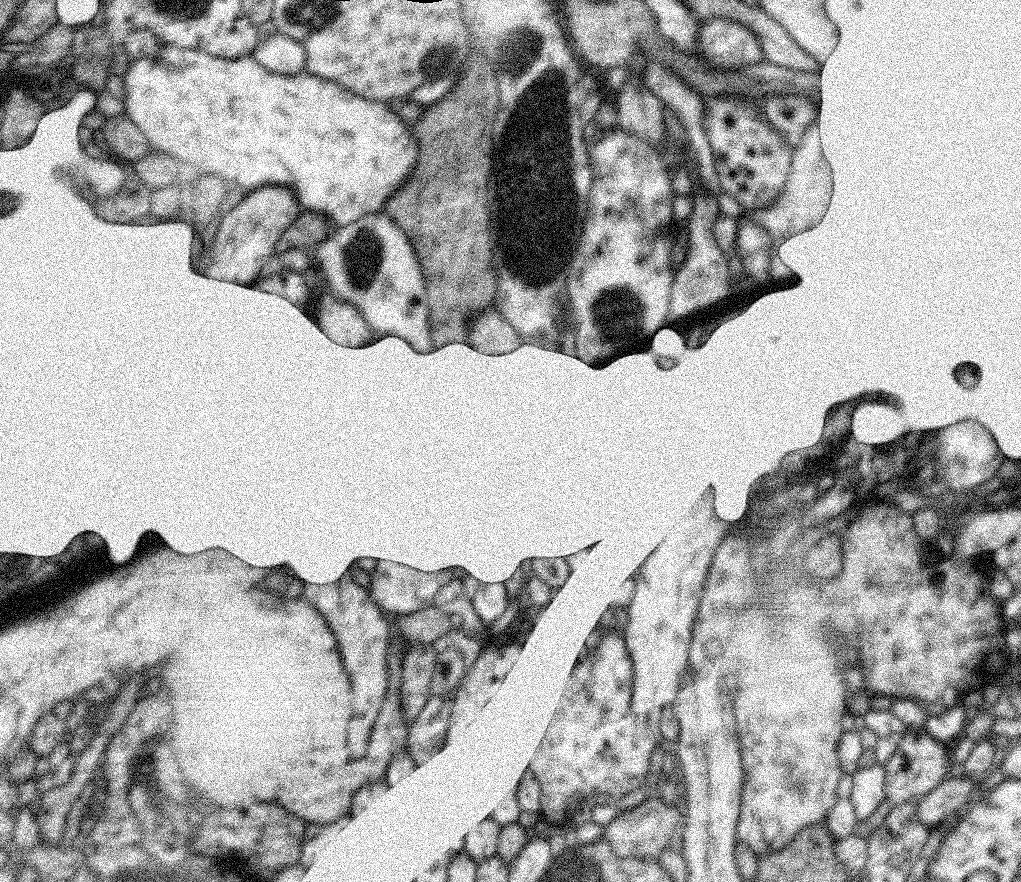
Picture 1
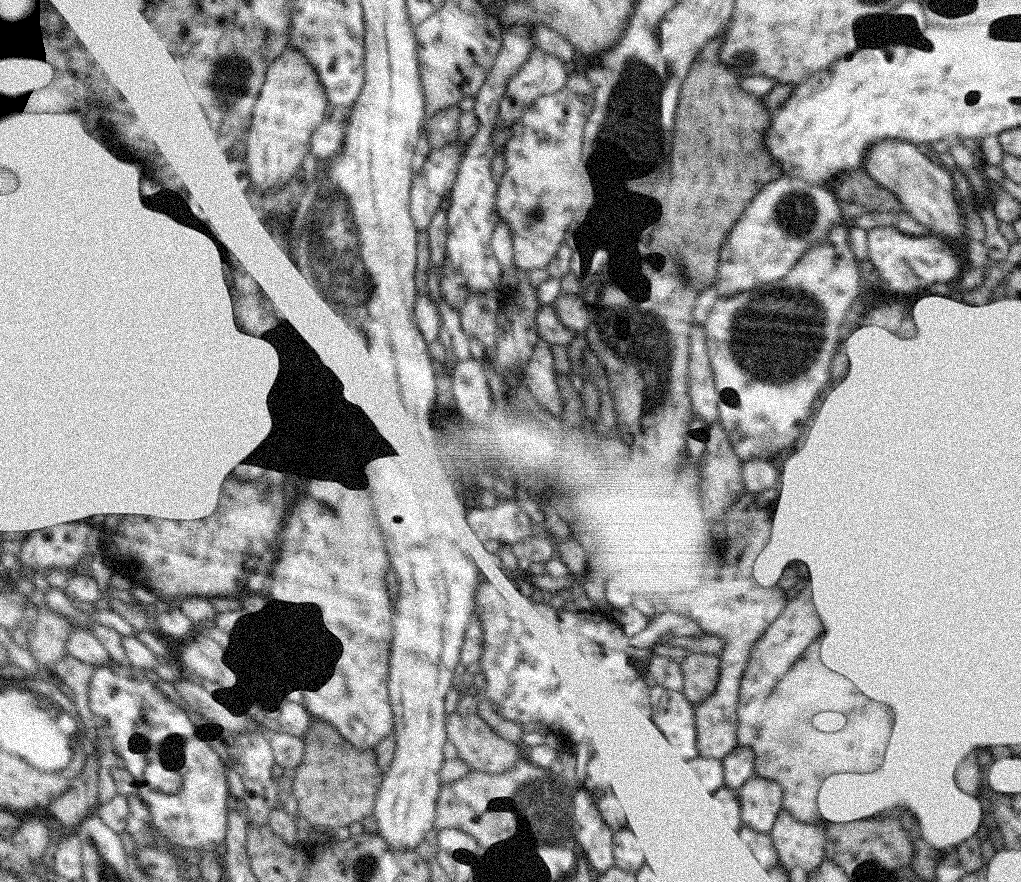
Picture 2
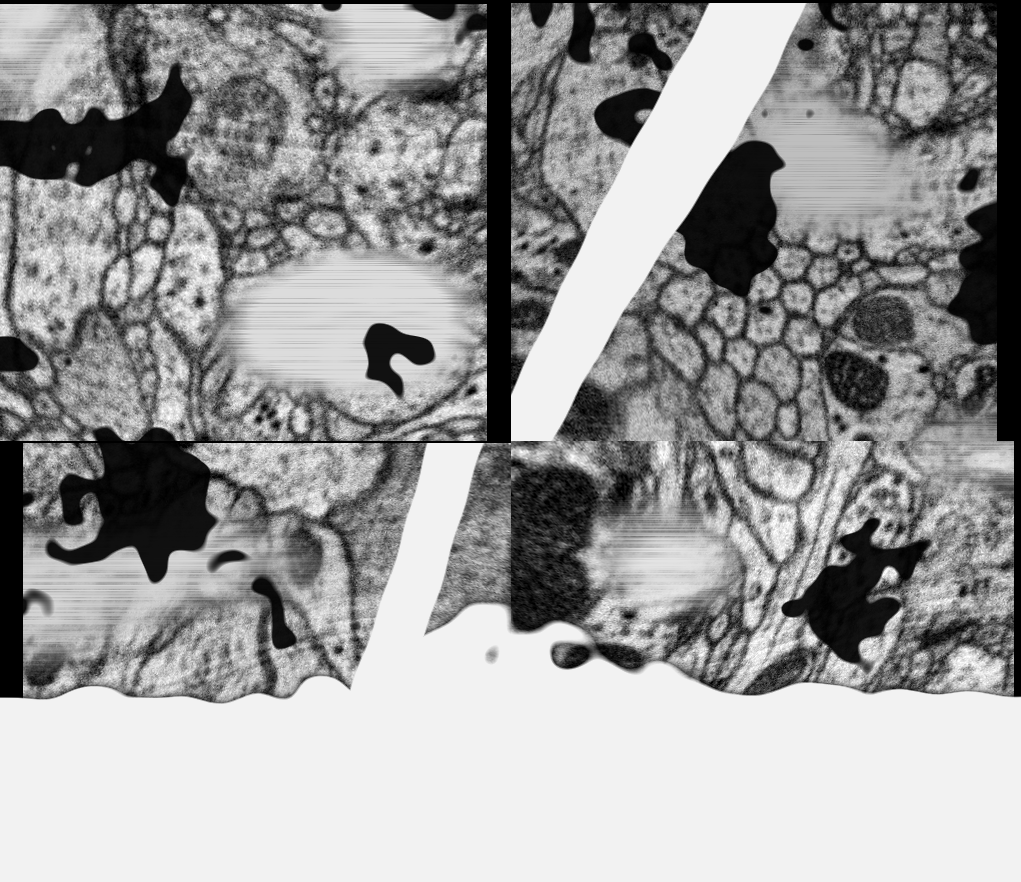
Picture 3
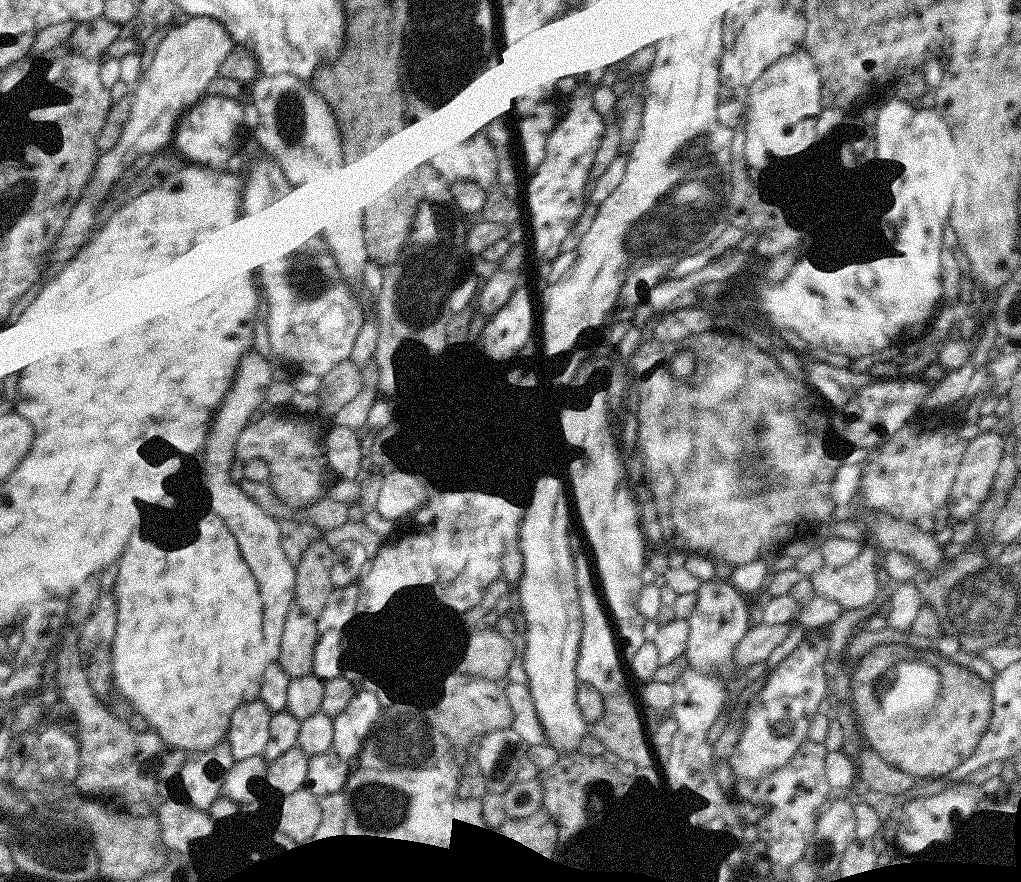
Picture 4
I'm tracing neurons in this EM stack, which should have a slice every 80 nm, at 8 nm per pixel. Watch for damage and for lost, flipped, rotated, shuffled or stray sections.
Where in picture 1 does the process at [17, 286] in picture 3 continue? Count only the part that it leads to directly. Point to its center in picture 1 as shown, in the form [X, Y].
[788, 715]

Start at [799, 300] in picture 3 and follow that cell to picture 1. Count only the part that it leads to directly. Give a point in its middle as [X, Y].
[493, 879]

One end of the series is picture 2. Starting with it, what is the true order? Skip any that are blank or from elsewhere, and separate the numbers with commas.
2, 1, 4, 3

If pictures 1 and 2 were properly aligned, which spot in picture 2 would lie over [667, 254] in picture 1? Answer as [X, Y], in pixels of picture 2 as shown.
[504, 162]

